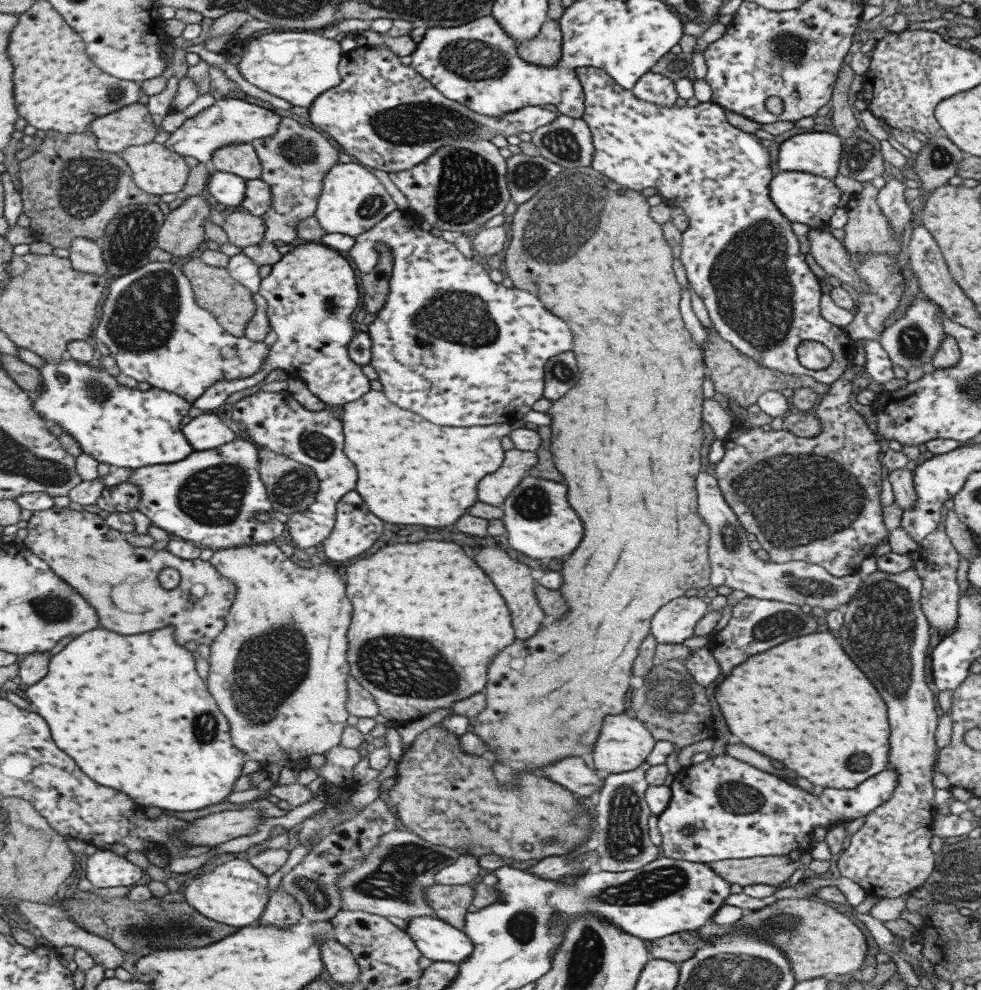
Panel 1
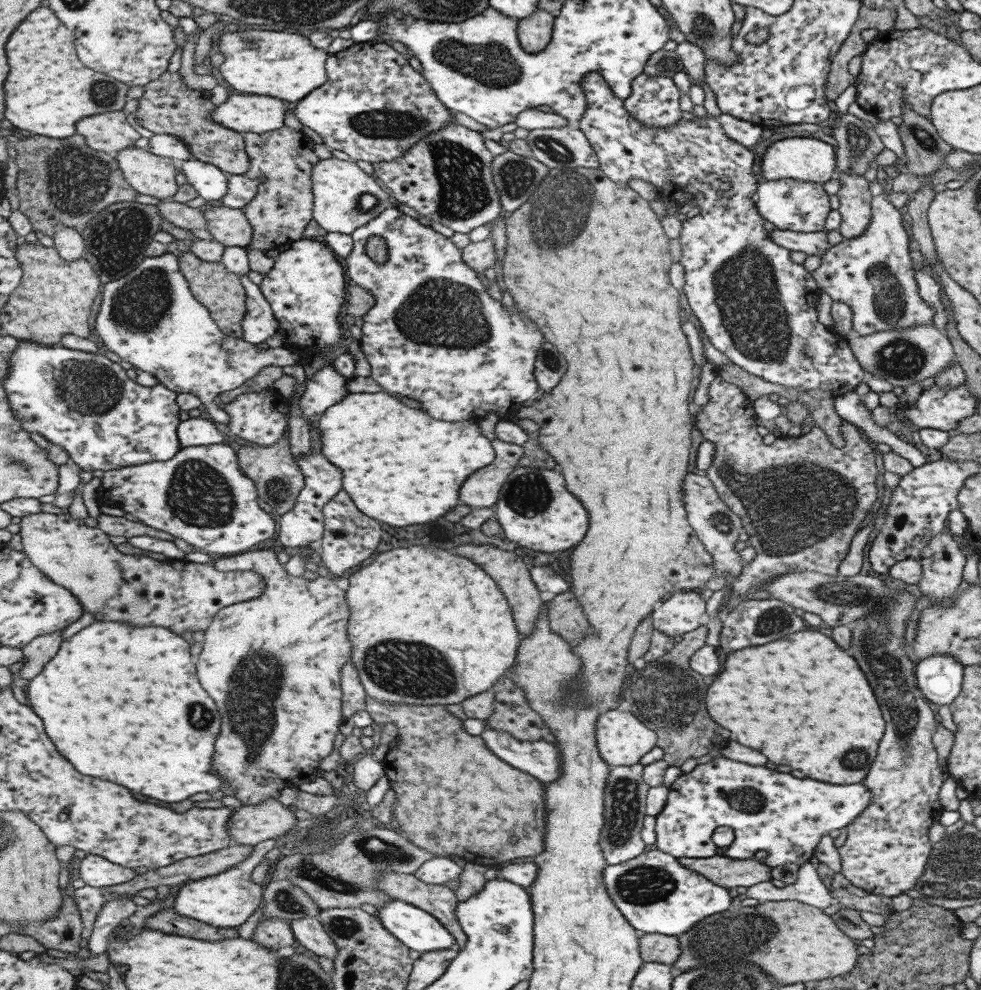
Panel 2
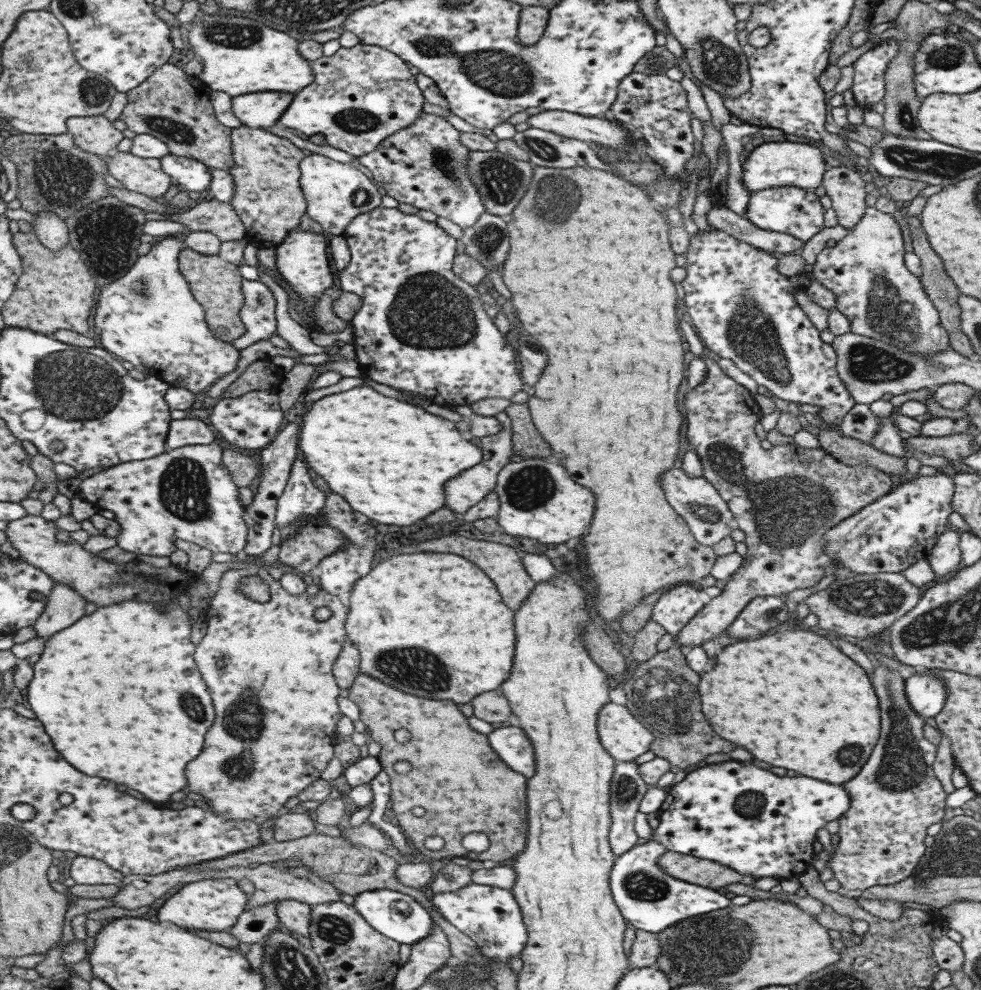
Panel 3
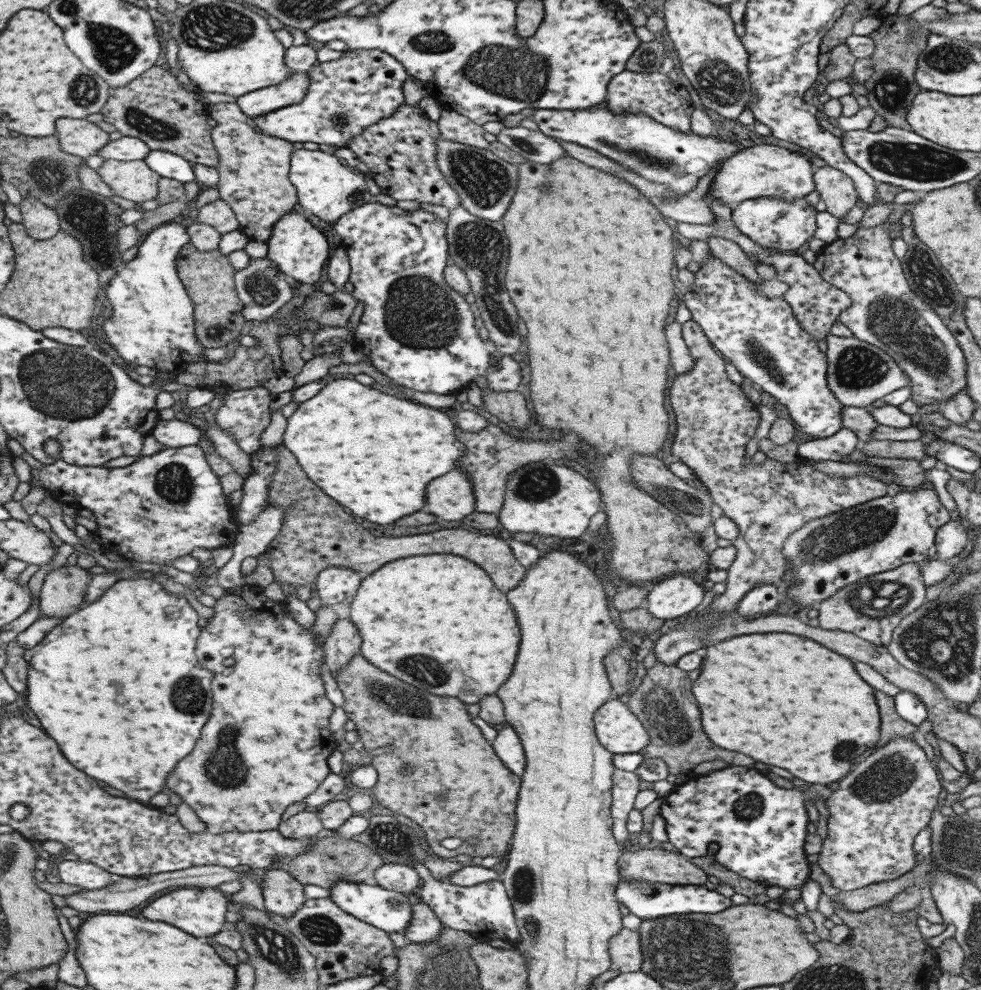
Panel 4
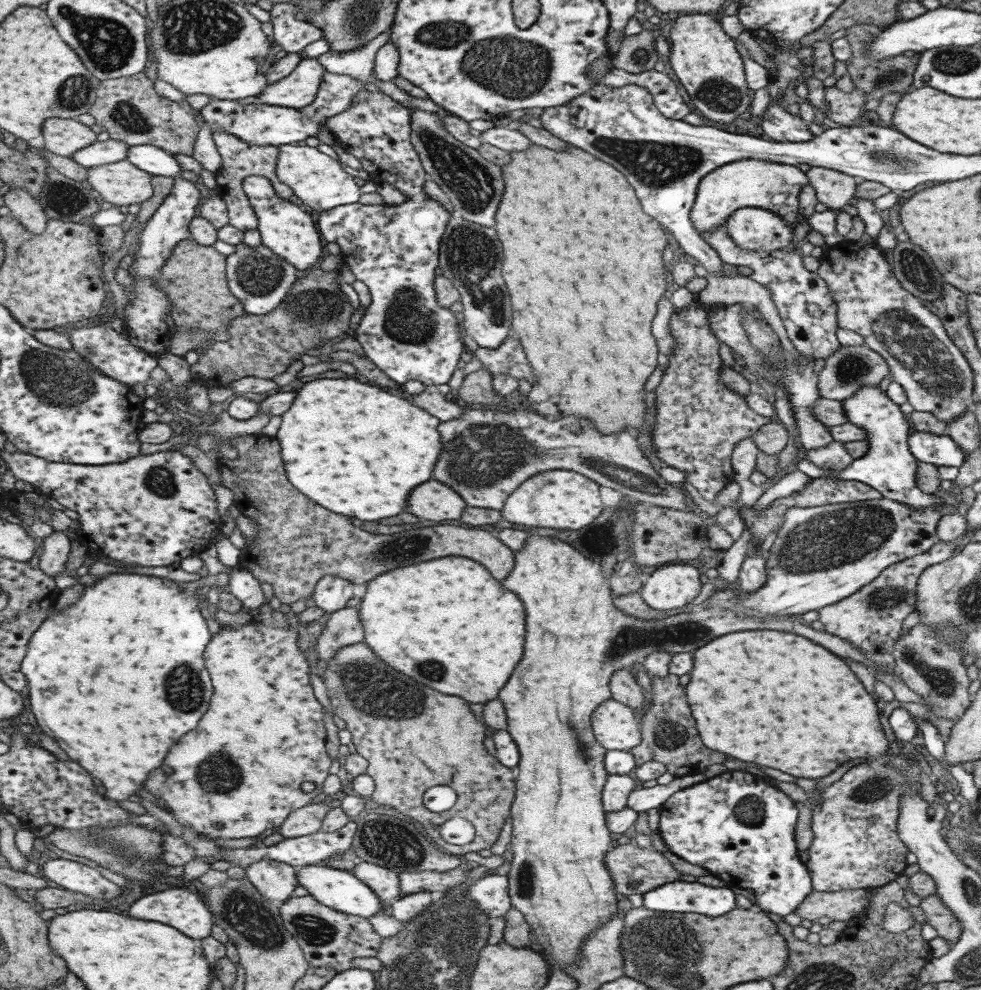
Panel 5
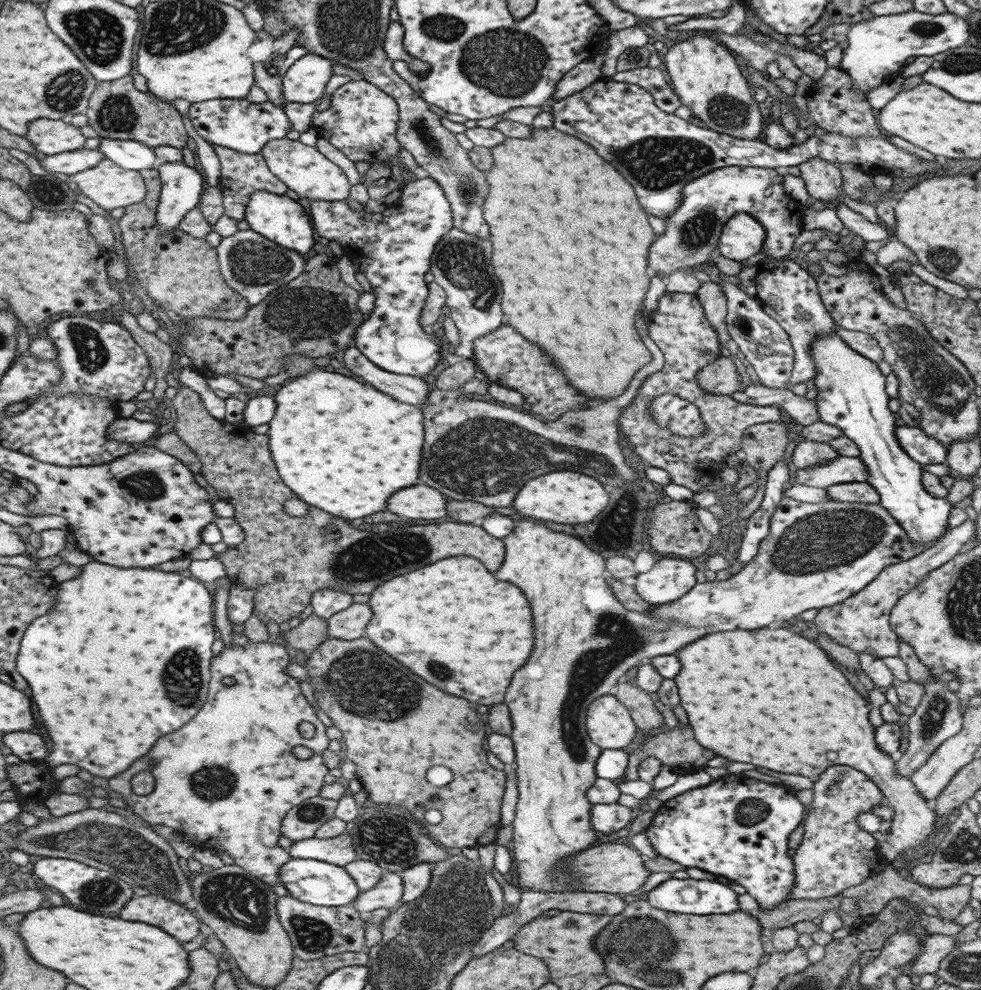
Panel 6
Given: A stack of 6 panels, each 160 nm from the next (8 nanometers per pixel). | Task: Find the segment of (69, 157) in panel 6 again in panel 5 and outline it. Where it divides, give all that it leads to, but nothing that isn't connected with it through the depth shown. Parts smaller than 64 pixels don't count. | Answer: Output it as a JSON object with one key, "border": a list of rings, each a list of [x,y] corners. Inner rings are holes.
{"border":[[[109,138],[107,141],[97,141],[95,144],[80,150],[72,157],[72,160],[87,169],[92,169],[125,160],[129,149],[130,145],[126,142]]]}

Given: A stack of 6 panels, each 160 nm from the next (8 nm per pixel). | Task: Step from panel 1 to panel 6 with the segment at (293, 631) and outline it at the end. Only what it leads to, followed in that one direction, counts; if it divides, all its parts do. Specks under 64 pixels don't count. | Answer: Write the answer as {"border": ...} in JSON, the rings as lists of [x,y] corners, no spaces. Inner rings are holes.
{"border":[[[271,638],[263,642],[248,641],[244,646],[223,647],[216,657],[211,658],[209,666],[209,704],[205,704],[205,708],[201,708],[201,712],[197,712],[197,716],[193,716],[181,732],[171,732],[169,736],[157,740],[143,760],[125,770],[125,774],[109,781],[112,790],[122,795],[122,800],[132,809],[135,817],[143,819],[149,827],[155,824],[169,826],[174,831],[183,832],[197,845],[207,843],[211,848],[225,852],[235,865],[264,882],[271,890],[274,884],[280,884],[278,872],[288,859],[287,852],[277,845],[281,821],[290,808],[318,796],[328,772],[321,760],[323,750],[330,747],[325,737],[326,728],[301,695],[297,680],[285,674],[285,668],[292,662],[292,654]],[[226,678],[233,678],[235,684],[225,686],[223,680]],[[301,722],[311,723],[315,727],[312,738],[301,738],[298,732]],[[295,746],[307,748],[308,757],[295,758],[291,752]],[[151,758],[155,760],[151,770],[153,792],[139,796],[131,790],[131,778],[149,768]]]}

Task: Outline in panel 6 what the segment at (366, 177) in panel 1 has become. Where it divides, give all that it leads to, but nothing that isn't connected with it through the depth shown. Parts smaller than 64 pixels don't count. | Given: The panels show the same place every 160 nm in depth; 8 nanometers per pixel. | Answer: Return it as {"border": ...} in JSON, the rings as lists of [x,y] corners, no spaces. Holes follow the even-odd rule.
{"border":[[[287,137],[271,139],[259,150],[271,174],[293,191],[302,202],[305,200],[323,200],[323,202],[341,202],[348,198],[350,185],[343,172],[331,163],[315,147],[302,144]]]}

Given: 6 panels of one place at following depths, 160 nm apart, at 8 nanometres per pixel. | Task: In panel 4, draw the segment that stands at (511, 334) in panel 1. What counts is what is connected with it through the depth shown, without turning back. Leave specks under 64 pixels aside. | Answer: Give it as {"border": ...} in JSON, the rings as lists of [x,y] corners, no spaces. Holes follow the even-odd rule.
{"border":[[[369,202],[363,204],[358,208],[353,208],[345,215],[339,216],[339,220],[335,220],[330,225],[331,232],[335,232],[339,236],[339,246],[347,254],[348,265],[350,266],[350,273],[348,281],[353,286],[353,291],[350,295],[357,301],[364,304],[359,324],[357,324],[351,337],[351,345],[355,350],[362,352],[368,359],[372,366],[376,368],[381,374],[385,374],[387,378],[407,388],[413,388],[419,392],[433,392],[433,394],[456,394],[462,388],[467,390],[467,385],[475,376],[485,376],[487,368],[497,365],[497,358],[493,354],[492,347],[488,344],[482,330],[477,330],[473,327],[475,312],[470,304],[465,303],[463,294],[459,294],[451,290],[443,280],[443,269],[447,266],[447,239],[445,239],[446,223],[441,222],[437,216],[425,212],[425,210],[400,210],[396,206],[382,206],[377,202]]]}

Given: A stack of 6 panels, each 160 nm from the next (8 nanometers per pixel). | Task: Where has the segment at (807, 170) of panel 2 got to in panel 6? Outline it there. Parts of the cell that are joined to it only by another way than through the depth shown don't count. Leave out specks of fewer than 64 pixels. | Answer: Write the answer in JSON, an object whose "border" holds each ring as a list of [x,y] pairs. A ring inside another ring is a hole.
{"border":[[[729,166],[706,172],[696,180],[689,181],[689,184],[681,188],[681,204],[669,214],[669,218],[665,221],[664,232],[655,235],[655,240],[649,246],[647,268],[653,275],[659,274],[664,278],[674,270],[689,270],[709,261],[710,249],[715,248],[722,225],[738,213],[755,218],[755,221],[763,227],[765,240],[760,252],[765,255],[765,259],[781,259],[789,255],[794,240],[802,231],[803,206],[783,193],[783,172],[785,173],[784,169]]]}

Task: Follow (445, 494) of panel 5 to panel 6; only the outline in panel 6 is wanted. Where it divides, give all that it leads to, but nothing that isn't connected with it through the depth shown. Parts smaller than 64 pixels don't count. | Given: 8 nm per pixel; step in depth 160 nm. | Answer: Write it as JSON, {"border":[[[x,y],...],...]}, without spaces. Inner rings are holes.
{"border":[[[419,484],[401,488],[393,496],[389,496],[385,510],[407,520],[435,520],[446,515],[446,498],[434,488]]]}

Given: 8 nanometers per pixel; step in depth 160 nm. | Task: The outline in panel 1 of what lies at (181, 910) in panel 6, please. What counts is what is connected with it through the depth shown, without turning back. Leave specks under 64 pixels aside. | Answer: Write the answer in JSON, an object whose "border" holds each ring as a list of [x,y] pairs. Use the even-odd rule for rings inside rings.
{"border":[[[232,859],[214,867],[210,872],[189,879],[183,890],[185,903],[192,905],[201,916],[229,926],[249,926],[257,920],[268,901],[267,876],[247,860]]]}

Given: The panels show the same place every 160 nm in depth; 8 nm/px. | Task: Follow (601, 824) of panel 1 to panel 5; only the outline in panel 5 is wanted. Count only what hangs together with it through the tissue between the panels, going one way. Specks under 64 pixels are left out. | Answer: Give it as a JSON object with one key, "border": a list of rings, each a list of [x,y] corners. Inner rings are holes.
{"border":[[[608,775],[601,788],[601,805],[604,812],[626,808],[627,796],[638,787],[637,780],[631,775]]]}

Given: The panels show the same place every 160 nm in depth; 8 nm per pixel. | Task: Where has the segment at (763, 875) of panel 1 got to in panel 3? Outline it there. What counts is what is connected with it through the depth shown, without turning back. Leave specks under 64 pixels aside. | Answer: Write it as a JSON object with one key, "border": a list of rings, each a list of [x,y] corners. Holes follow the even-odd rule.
{"border":[[[665,851],[656,864],[662,872],[687,883],[701,885],[703,888],[717,889],[720,886],[738,882],[741,878],[737,870],[723,866],[712,860]]]}

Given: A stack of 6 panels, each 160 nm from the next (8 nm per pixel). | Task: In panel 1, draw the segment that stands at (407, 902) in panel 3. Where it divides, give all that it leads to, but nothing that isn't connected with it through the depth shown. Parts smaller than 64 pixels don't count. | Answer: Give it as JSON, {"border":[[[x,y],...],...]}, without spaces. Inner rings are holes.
{"border":[[[411,917],[407,920],[404,932],[409,935],[421,956],[431,961],[452,962],[458,966],[473,948],[462,930],[449,926],[437,917]]]}

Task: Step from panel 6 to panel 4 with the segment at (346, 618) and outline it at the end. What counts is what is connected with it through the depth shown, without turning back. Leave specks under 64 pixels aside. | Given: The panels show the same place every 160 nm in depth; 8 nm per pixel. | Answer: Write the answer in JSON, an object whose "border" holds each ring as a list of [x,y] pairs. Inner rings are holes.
{"border":[[[337,619],[322,644],[324,667],[338,673],[359,652],[360,642],[360,634],[353,623],[349,619]]]}

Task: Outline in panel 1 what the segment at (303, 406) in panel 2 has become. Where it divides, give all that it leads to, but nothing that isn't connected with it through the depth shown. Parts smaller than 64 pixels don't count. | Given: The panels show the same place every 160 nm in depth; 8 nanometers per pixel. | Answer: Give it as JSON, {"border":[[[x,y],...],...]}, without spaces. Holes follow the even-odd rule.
{"border":[[[300,242],[294,243],[291,252],[280,256],[277,262],[271,265],[271,270],[265,278],[260,280],[258,293],[264,298],[266,308],[265,316],[270,329],[276,334],[276,340],[270,344],[269,354],[264,358],[259,372],[233,380],[218,380],[209,387],[199,399],[195,399],[191,405],[199,410],[216,409],[221,404],[226,404],[226,396],[238,390],[253,387],[257,384],[270,370],[280,368],[289,376],[297,377],[304,382],[307,390],[315,398],[327,404],[332,408],[339,408],[340,405],[353,402],[361,398],[363,394],[369,392],[370,380],[361,373],[358,364],[355,364],[348,355],[347,343],[355,336],[357,329],[352,321],[353,314],[359,308],[359,292],[353,275],[350,261],[342,252],[329,249],[319,242]]]}

